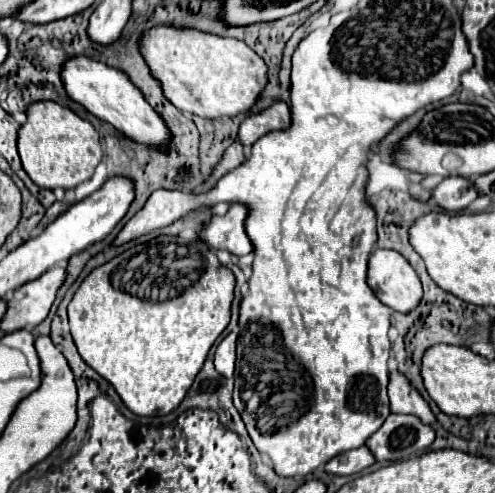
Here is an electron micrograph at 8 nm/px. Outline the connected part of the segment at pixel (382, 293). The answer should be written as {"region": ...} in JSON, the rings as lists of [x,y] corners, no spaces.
{"region":[[[374,250],[368,262],[368,284],[376,298],[394,312],[412,312],[422,300],[422,284],[414,268],[392,250]]]}

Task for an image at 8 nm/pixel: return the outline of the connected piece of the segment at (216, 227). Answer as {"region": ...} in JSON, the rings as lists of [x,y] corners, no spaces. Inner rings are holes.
{"region":[[[232,204],[230,210],[224,216],[212,216],[210,218],[210,222],[202,230],[202,240],[208,242],[216,250],[228,250],[228,252],[232,252],[236,256],[250,254],[254,250],[254,246],[250,244],[250,238],[246,236],[246,228],[244,228],[246,216],[248,216],[248,208],[244,204]]]}

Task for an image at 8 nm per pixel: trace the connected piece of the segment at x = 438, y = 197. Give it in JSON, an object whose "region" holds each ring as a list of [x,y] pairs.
{"region":[[[450,176],[444,178],[434,190],[432,190],[432,202],[436,202],[442,210],[448,212],[456,212],[466,208],[472,200],[478,198],[478,192],[474,188],[474,184],[466,182],[460,176]]]}

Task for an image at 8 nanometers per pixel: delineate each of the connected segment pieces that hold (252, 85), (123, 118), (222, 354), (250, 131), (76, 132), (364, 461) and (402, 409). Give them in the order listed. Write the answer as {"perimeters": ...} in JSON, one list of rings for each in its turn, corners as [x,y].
{"perimeters":[[[[156,26],[146,32],[146,38],[140,42],[142,54],[152,70],[152,74],[160,80],[164,96],[182,112],[218,120],[222,116],[236,116],[240,112],[248,112],[260,98],[262,90],[268,84],[268,66],[266,62],[254,54],[244,42],[234,38],[220,38],[196,30],[178,30],[174,26]]],[[[86,56],[72,58],[62,68],[62,82],[72,100],[82,104],[90,114],[98,116],[104,122],[110,122],[114,128],[118,128],[128,138],[152,144],[152,146],[164,146],[170,140],[168,128],[164,120],[150,108],[150,104],[144,100],[142,92],[126,78],[124,72],[110,68],[102,62],[90,60]]],[[[230,332],[216,348],[216,356],[214,356],[214,366],[216,370],[226,376],[232,378],[234,374],[234,360],[236,360],[236,332]]],[[[276,102],[268,110],[248,116],[240,124],[238,140],[240,140],[240,144],[244,148],[252,148],[252,144],[258,138],[262,138],[264,134],[274,132],[274,130],[286,130],[288,124],[290,124],[290,108],[288,108],[288,104],[286,102]]],[[[40,100],[26,108],[26,122],[18,130],[18,152],[26,174],[40,188],[74,188],[94,174],[102,158],[100,136],[88,120],[76,116],[70,108],[54,104],[52,100]]],[[[362,446],[362,448],[350,450],[350,452],[344,452],[342,456],[334,456],[334,460],[330,460],[326,464],[326,472],[348,476],[348,474],[356,474],[356,472],[372,466],[374,462],[376,462],[376,458],[368,450],[368,446]]],[[[400,370],[390,372],[390,384],[388,384],[388,396],[390,396],[390,410],[398,414],[414,414],[426,424],[434,424],[434,414],[428,406],[428,402],[420,396],[420,392],[412,386],[408,376],[404,376]]]]}

